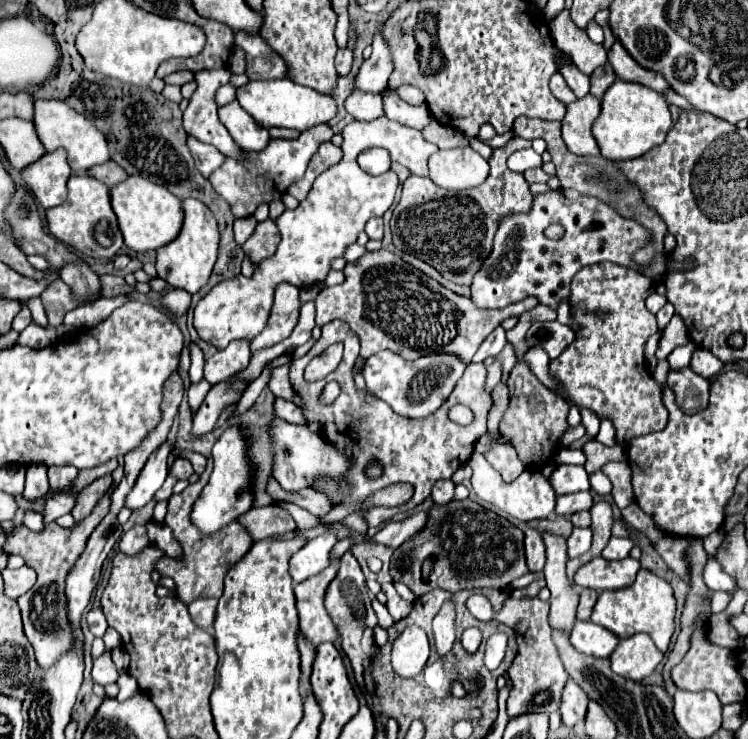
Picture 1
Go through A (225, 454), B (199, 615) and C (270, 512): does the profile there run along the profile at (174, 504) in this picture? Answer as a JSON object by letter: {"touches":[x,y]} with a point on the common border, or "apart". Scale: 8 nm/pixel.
{"A":{"touches":[193,503]},"B":{"touches":[203,597]},"C":{"touches":[244,529]}}

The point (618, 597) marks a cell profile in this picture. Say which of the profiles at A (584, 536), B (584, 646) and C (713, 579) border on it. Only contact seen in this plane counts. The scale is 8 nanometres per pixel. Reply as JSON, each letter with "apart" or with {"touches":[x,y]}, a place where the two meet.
{"A":"apart","B":{"touches":[606,628]},"C":"apart"}

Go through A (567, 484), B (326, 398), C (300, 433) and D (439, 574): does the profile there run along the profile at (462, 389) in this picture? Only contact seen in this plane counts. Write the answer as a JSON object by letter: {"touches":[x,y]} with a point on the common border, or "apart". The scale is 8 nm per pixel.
{"A":"apart","B":{"touches":[322,390]},"C":{"touches":[340,453]},"D":{"touches":[443,504]}}

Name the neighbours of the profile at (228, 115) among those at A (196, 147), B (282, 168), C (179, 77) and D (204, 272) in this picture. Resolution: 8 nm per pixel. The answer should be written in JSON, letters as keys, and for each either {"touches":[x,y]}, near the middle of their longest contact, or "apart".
{"A":"apart","B":{"touches":[261,149]},"C":"apart","D":"apart"}

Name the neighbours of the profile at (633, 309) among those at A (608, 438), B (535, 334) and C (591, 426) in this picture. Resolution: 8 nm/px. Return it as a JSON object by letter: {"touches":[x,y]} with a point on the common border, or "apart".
{"A":{"touches":[613,428]},"B":{"touches":[565,348]},"C":{"touches":[592,411]}}

